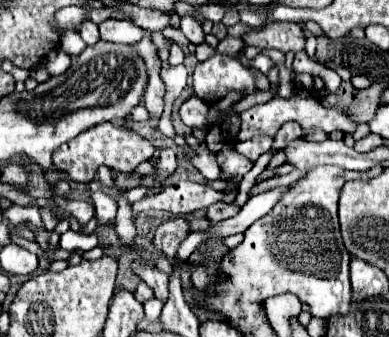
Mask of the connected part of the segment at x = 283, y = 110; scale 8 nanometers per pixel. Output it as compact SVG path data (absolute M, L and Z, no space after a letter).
M294 88L294 94L284 100L280 96L272 98L270 102L264 102L264 104L256 104L252 106L250 110L242 112L240 114L240 120L242 120L242 126L240 126L240 136L238 140L248 140L252 136L258 136L258 134L270 134L274 136L278 132L278 128L288 122L288 120L296 120L304 130L324 130L324 132L334 132L334 130L342 130L342 132L348 132L352 134L356 124L348 120L348 116L342 112L342 110L336 110L336 108L324 108L320 104L320 100L316 96L312 96L310 92L306 90L298 90Z

